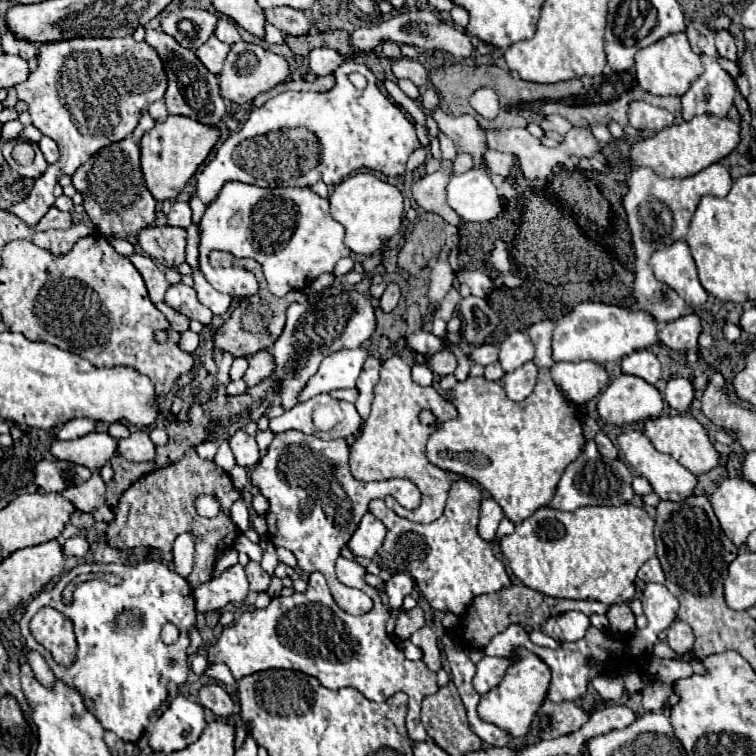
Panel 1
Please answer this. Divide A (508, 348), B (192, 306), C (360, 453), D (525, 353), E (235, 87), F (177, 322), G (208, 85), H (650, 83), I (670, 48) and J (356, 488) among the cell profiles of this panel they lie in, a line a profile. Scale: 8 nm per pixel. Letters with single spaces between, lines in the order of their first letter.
A D
B
C
E
F
G
H I
J

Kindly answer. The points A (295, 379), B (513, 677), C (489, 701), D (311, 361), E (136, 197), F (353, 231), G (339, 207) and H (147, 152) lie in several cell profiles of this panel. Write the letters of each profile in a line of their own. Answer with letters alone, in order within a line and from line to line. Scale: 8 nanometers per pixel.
A D
B C
E
F G
H

